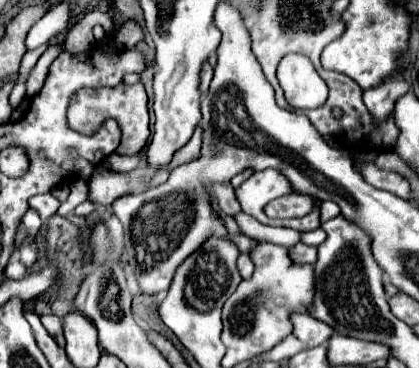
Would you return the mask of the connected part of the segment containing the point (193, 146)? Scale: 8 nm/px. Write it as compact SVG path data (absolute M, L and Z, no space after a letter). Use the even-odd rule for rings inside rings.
M197 126L193 138L179 150L179 154L175 154L173 164L171 164L169 170L173 170L175 166L179 166L179 164L183 164L183 162L187 162L187 160L191 160L191 158L195 158L195 156L199 154L199 144L201 144L201 128Z

